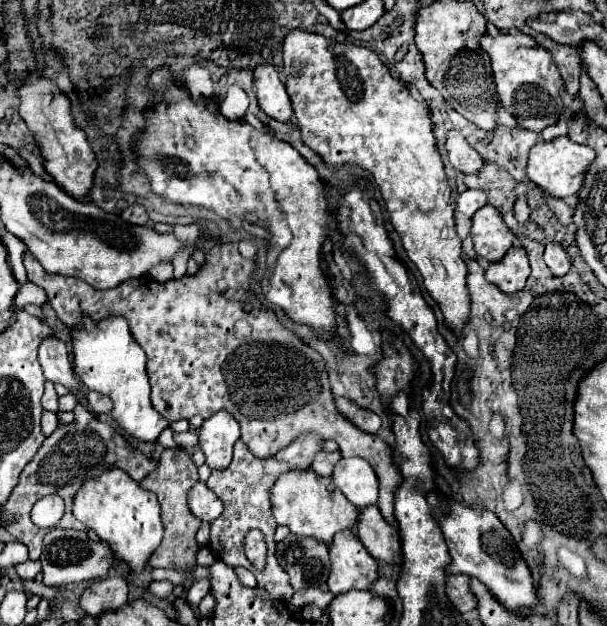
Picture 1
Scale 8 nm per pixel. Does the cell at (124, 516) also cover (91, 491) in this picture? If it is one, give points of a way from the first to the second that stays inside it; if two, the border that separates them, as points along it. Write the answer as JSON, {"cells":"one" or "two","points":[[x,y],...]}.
{"cells":"one","points":[[120,512],[99,511]]}

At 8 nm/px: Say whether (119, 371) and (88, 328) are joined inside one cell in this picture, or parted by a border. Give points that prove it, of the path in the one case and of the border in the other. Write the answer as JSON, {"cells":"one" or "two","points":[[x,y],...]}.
{"cells":"one","points":[[96,346]]}

